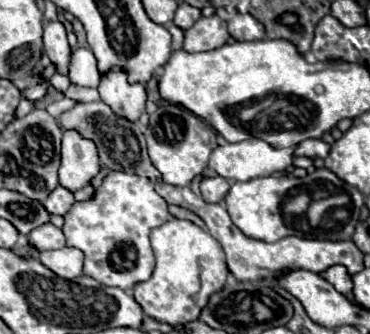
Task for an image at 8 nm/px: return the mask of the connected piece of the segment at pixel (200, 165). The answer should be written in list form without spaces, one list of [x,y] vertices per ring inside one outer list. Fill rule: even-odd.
[[[178,104],[158,106],[158,110],[150,116],[150,126],[144,130],[144,136],[152,164],[160,170],[162,180],[172,186],[190,186],[192,178],[204,172],[212,150],[218,146],[214,130]]]

